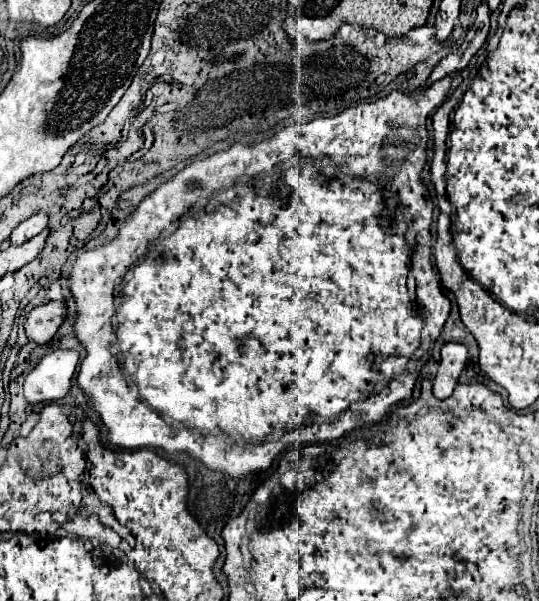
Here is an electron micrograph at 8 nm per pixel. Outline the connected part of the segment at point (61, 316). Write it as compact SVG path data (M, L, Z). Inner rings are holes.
M47 302L29 312L25 322L27 338L37 344L47 344L59 330L67 316L65 302Z

